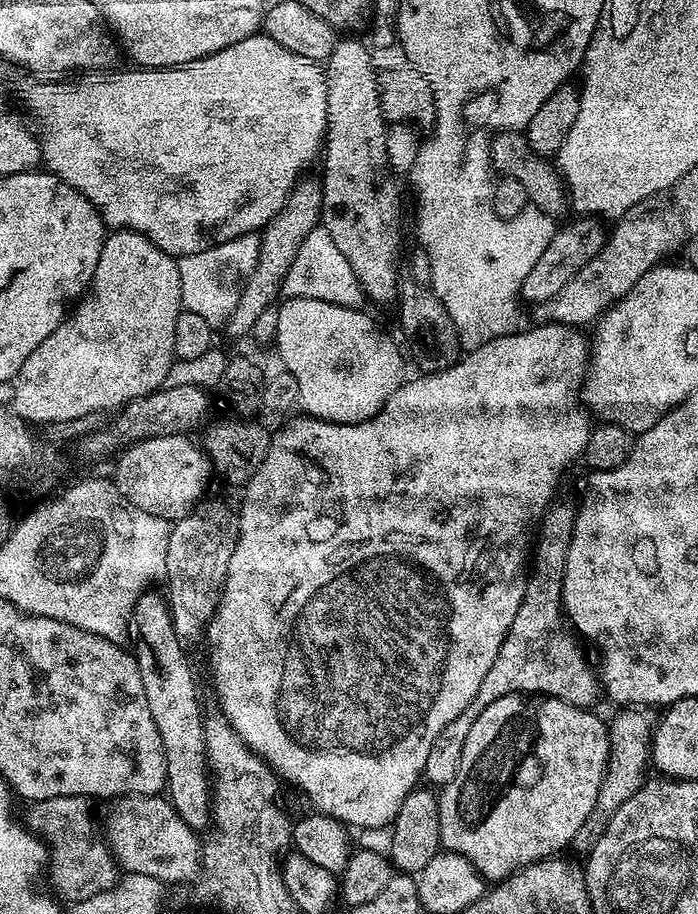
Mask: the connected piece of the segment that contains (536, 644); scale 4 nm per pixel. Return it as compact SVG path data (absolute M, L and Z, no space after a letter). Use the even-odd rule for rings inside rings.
M556 502L545 512L538 528L534 567L524 586L522 606L518 606L518 614L514 614L514 622L510 622L510 630L502 646L498 646L498 658L494 658L494 666L490 666L486 678L482 678L478 694L474 694L470 706L466 706L466 710L462 710L462 714L458 714L458 718L454 718L454 722L450 722L446 730L438 734L438 738L434 738L434 746L430 746L430 755L426 757L423 774L423 779L429 780L429 785L443 786L454 782L454 774L458 774L458 762L462 758L462 746L466 742L466 734L470 734L470 726L474 726L478 714L482 714L482 710L486 710L490 702L498 702L498 698L539 694L565 700L567 704L586 709L596 706L592 704L598 703L600 696L602 700L601 681L597 673L596 676L592 673L591 666L580 657L580 648L576 645L577 637L570 631L562 611L564 567L575 521L576 508L573 505Z

